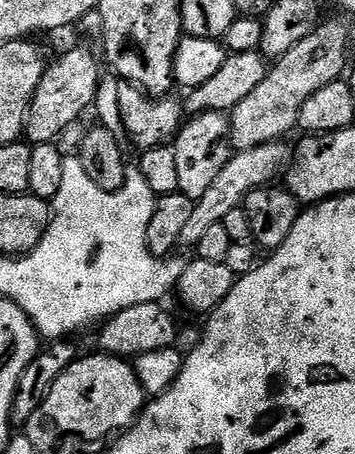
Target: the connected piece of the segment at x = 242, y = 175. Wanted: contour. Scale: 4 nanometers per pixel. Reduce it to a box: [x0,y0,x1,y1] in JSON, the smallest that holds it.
[179,140,293,247]

